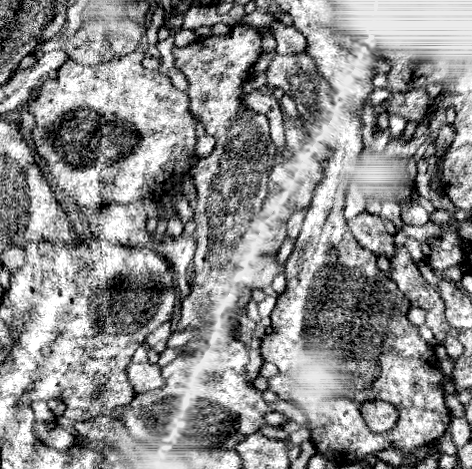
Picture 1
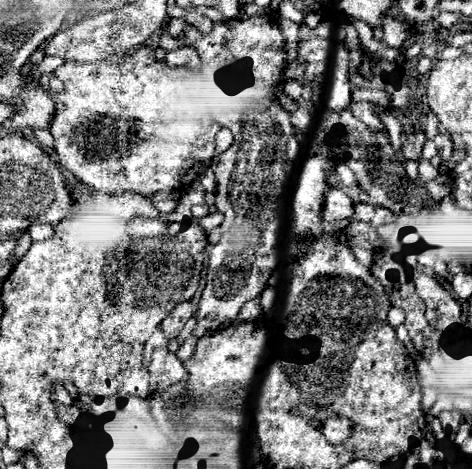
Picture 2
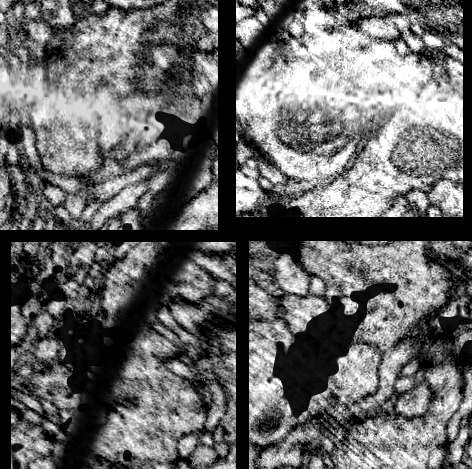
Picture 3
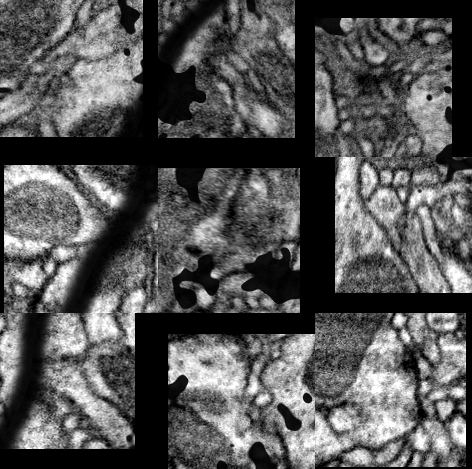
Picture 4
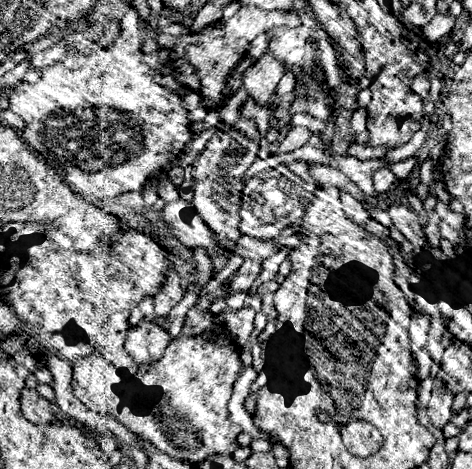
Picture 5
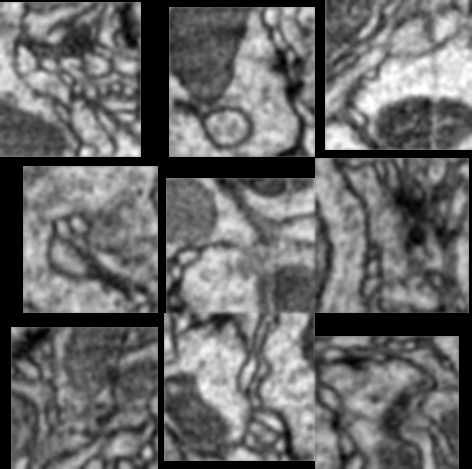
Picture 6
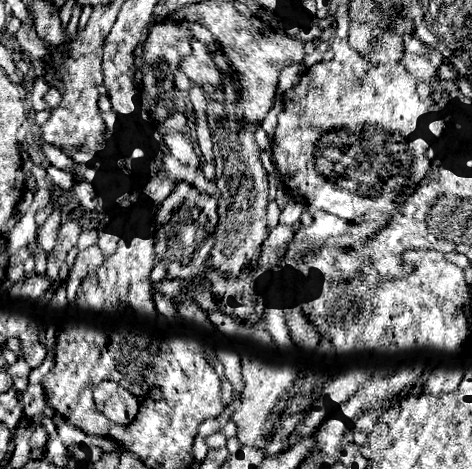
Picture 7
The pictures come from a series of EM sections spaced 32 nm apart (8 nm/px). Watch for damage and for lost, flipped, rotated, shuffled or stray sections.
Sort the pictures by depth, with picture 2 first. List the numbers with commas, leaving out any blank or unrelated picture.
2, 4, 1, 6, 7, 5, 3

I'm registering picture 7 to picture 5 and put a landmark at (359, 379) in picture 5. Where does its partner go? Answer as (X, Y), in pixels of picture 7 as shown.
(114, 341)

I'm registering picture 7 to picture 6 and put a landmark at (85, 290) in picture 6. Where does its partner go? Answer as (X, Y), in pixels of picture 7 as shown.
(420, 411)

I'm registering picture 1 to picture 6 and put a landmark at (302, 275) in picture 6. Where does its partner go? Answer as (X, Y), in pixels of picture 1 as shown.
(133, 289)

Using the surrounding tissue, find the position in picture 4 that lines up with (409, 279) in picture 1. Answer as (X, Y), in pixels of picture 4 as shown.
(419, 259)

